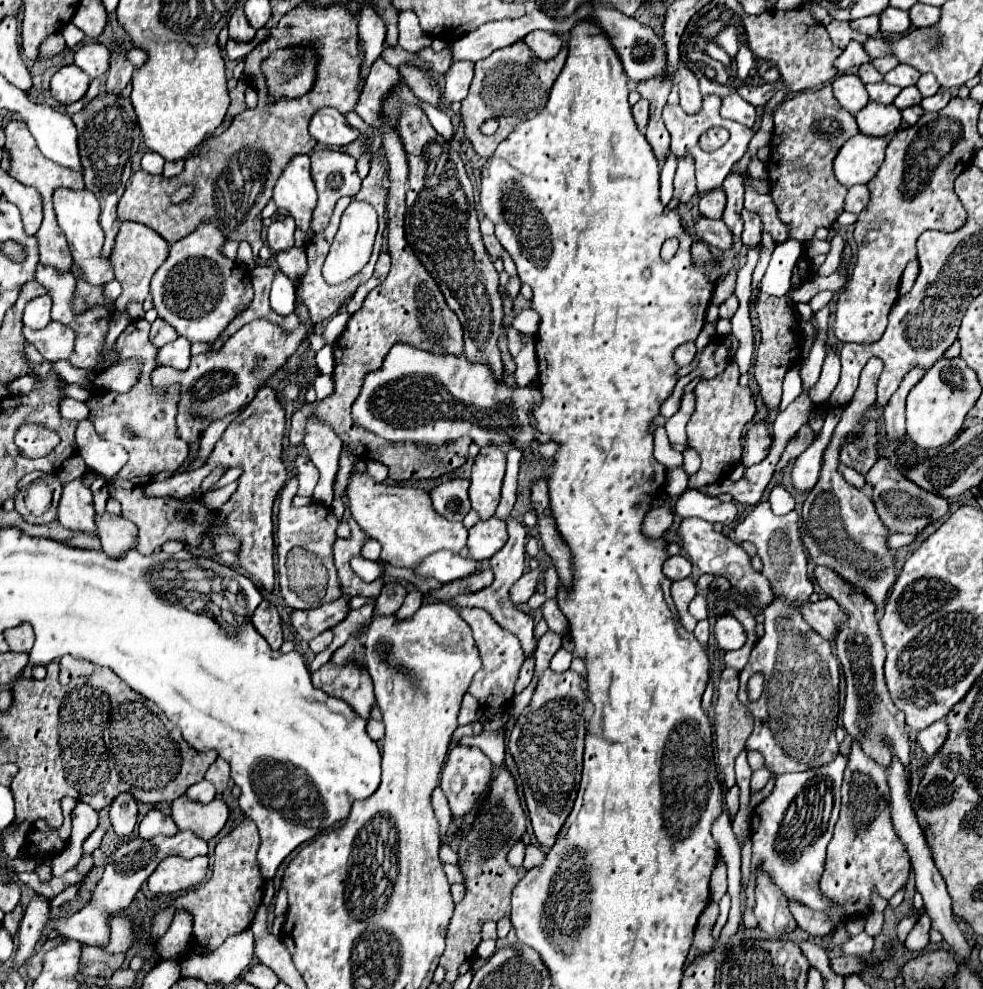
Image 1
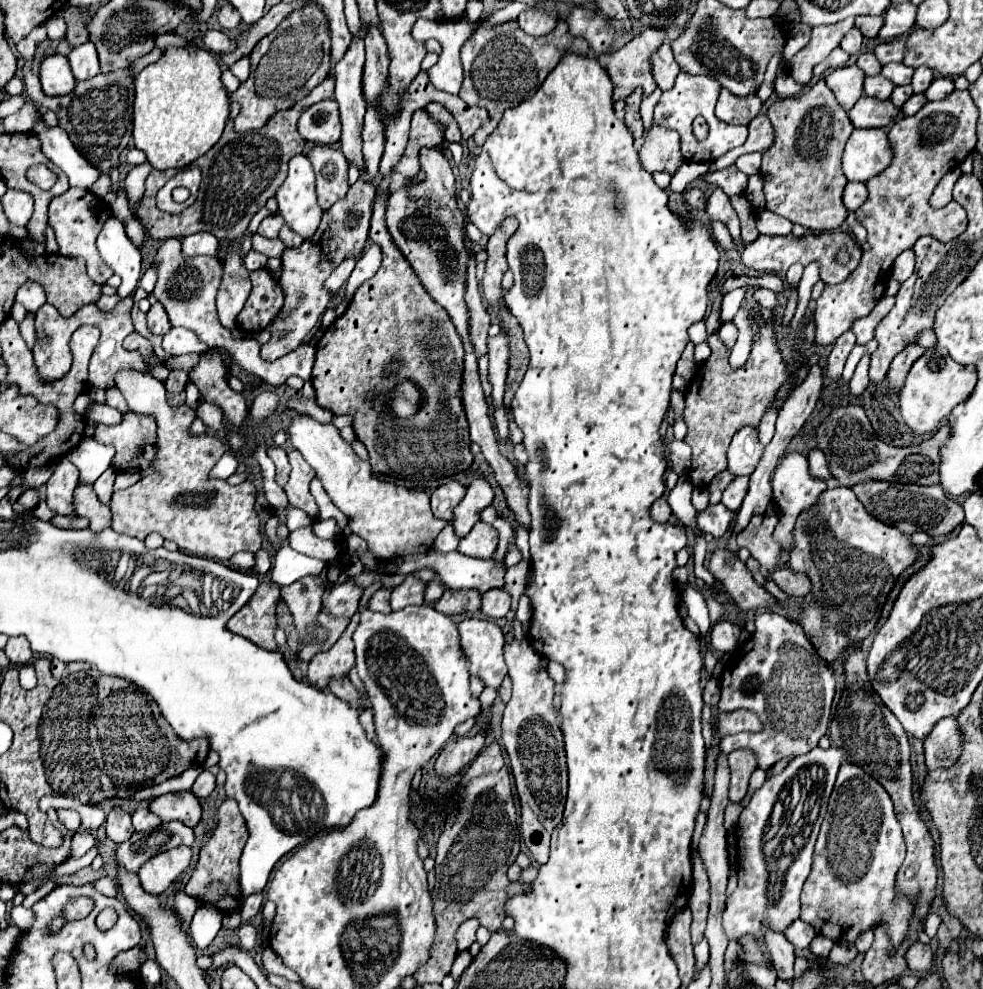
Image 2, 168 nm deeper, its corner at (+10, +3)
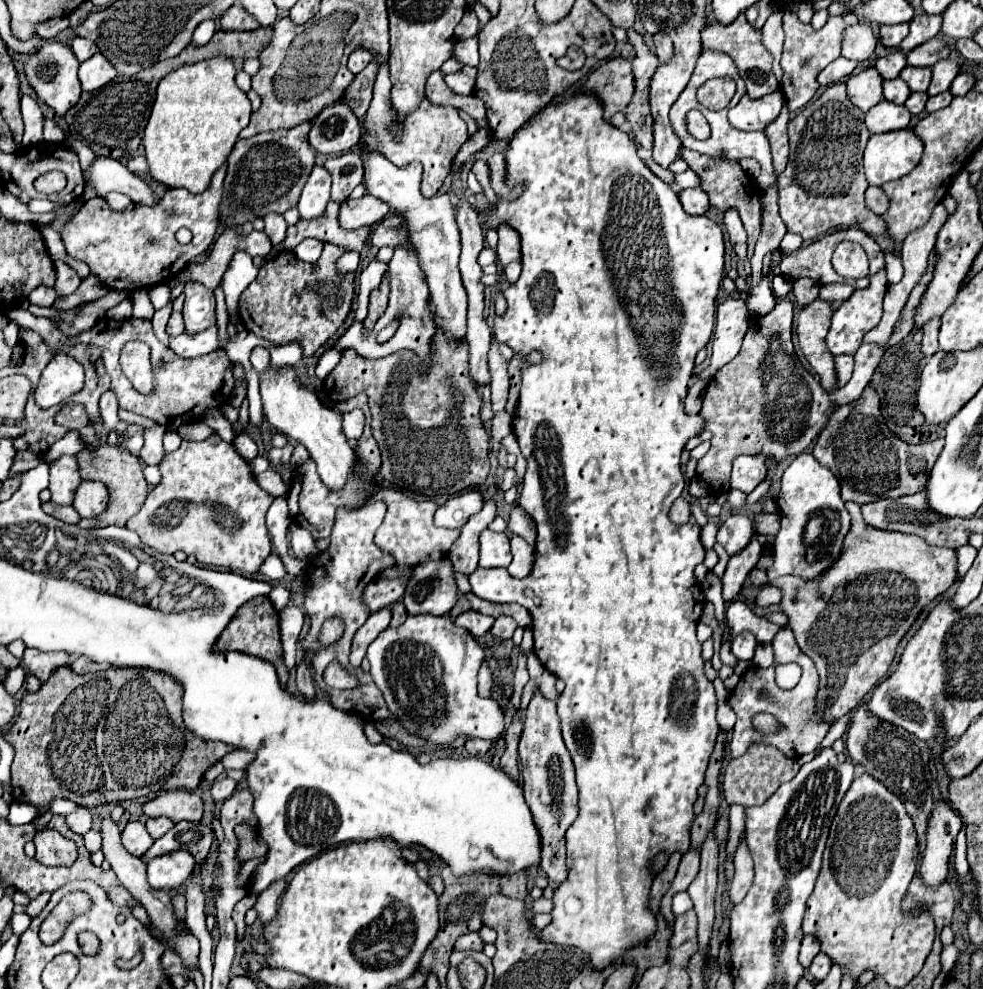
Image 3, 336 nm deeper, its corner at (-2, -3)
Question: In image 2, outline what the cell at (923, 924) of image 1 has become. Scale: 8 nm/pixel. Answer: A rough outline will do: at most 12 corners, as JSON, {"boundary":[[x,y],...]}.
{"boundary":[[915,943],[907,949],[911,971],[931,969],[933,951],[929,945]]}

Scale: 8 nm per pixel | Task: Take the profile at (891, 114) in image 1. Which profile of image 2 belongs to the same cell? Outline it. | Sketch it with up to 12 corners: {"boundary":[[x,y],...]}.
{"boundary":[[865,95],[849,111],[855,129],[887,127],[899,109]]}

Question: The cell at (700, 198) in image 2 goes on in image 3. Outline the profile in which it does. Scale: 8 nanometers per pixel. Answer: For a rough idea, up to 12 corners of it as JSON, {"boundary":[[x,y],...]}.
{"boundary":[[699,187],[679,191],[689,215],[703,215],[709,197]]}

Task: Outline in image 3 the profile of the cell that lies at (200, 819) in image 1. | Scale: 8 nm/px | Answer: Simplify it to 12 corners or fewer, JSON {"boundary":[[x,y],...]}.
{"boundary":[[167,791],[143,805],[147,817],[201,821],[203,801]]}

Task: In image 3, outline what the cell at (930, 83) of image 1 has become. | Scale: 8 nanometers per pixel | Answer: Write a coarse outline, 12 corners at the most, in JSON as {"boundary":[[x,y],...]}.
{"boundary":[[943,59],[933,65],[929,95],[943,93],[959,75],[957,59]]}

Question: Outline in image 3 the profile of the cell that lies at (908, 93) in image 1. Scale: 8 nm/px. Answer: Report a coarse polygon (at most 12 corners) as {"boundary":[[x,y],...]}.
{"boundary":[[911,93],[905,101],[913,115],[925,109],[927,93]]}

